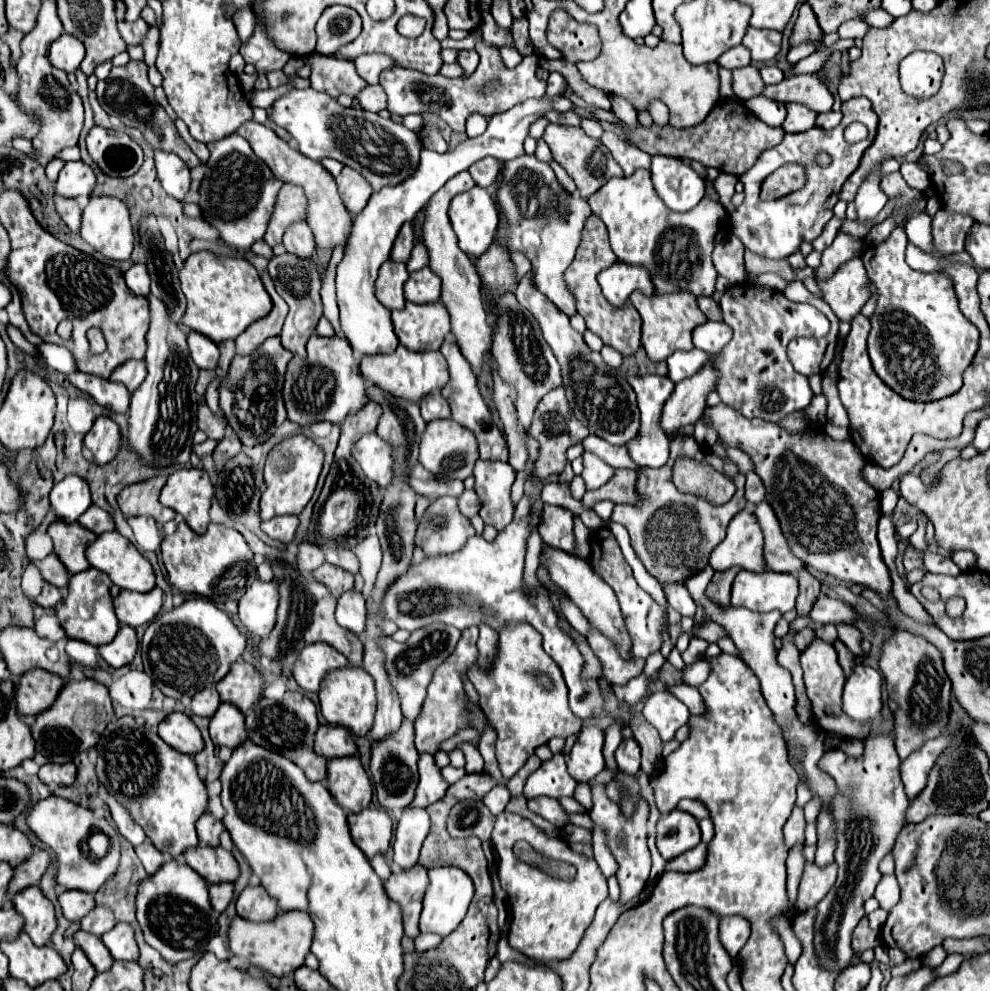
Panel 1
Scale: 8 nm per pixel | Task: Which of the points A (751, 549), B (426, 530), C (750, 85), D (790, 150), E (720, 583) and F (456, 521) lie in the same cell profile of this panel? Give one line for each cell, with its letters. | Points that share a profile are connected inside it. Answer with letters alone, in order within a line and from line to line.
A
B F
C
D
E

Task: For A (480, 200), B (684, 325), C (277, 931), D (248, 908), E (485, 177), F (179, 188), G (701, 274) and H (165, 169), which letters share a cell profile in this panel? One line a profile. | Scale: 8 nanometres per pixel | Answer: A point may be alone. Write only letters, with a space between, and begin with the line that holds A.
A
B
C
D
E
F H
G

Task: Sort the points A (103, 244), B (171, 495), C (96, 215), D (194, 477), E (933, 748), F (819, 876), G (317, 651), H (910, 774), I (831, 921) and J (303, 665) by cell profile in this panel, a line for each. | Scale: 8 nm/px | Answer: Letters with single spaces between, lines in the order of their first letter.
A C
B D
E H
F
G J
I

